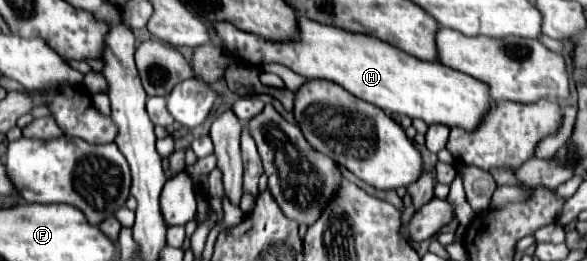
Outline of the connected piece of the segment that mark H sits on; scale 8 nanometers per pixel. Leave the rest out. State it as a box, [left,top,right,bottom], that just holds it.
[214,17,492,133]

